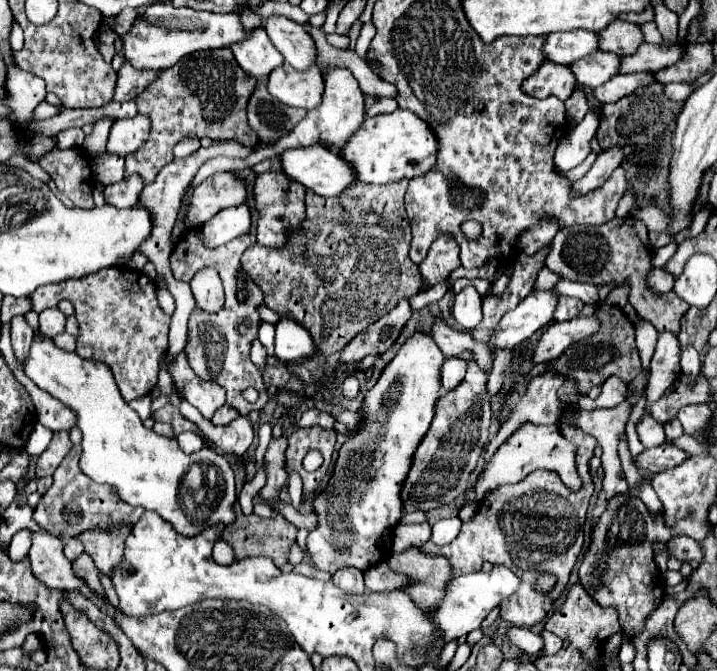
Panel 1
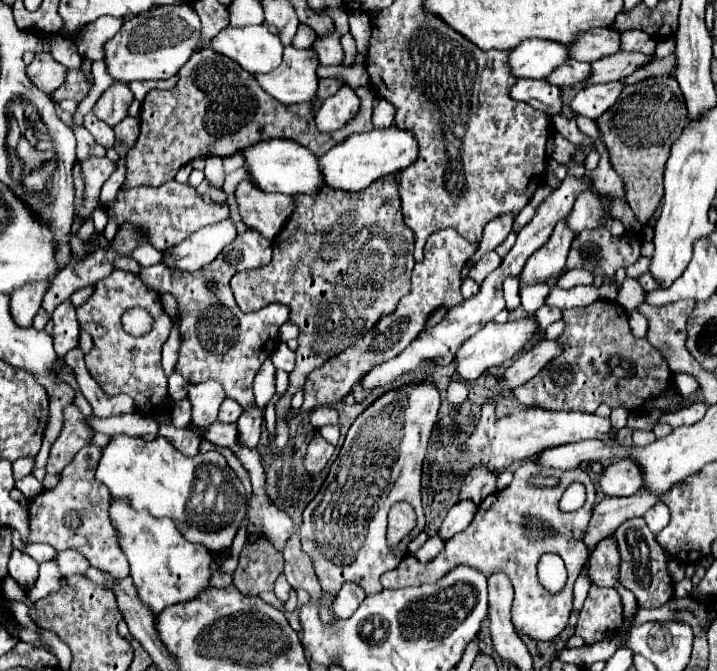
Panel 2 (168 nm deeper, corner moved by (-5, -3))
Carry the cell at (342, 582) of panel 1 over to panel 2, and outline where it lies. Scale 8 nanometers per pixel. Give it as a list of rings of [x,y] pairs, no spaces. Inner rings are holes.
[[[346,582],[334,602],[334,614],[340,618],[348,618],[354,614],[356,606],[360,606],[360,602],[364,600],[364,590],[356,584],[356,582]]]

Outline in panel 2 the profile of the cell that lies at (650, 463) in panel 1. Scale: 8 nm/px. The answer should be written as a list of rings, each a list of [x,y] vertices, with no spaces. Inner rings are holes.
[[[632,458],[612,462],[600,476],[600,488],[608,496],[636,494],[642,488],[642,484],[644,484],[644,472]]]

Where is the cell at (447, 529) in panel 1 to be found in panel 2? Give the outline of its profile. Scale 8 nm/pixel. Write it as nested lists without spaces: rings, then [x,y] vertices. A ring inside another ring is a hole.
[[[436,534],[436,536],[428,538],[426,544],[424,544],[414,556],[416,556],[420,562],[430,562],[432,558],[436,558],[436,556],[444,550],[444,546],[446,546],[446,542]]]

